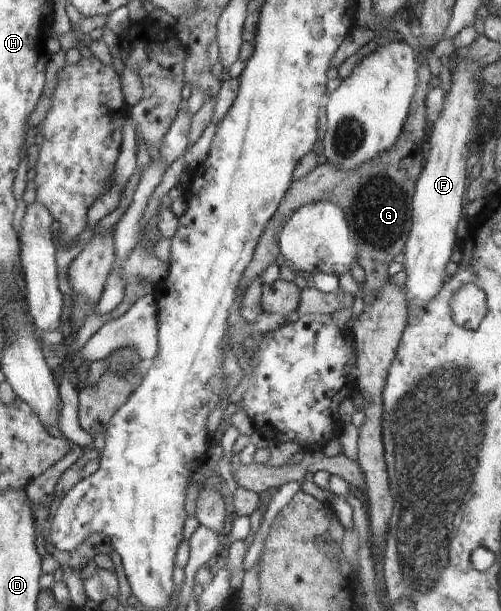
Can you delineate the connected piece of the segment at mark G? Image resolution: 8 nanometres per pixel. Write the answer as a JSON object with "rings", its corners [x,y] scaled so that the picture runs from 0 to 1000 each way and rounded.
{"rings":[[[856,74],[828,77],[838,100],[836,113],[832,113],[832,139],[820,164],[816,188],[788,237],[752,257],[737,260],[709,278],[685,283],[669,270],[653,265],[637,268],[607,290],[583,296],[565,329],[557,332],[549,352],[537,358],[537,365],[521,383],[501,430],[485,444],[473,483],[485,483],[481,473],[497,470],[511,453],[521,452],[533,437],[549,430],[549,424],[559,414],[557,383],[569,372],[575,357],[607,334],[635,329],[665,329],[685,342],[685,349],[691,352],[693,372],[717,404],[709,427],[729,444],[731,460],[725,466],[729,501],[741,499],[756,486],[756,480],[768,473],[768,466],[778,457],[776,432],[800,421],[816,378],[820,378],[824,349],[820,322],[826,321],[828,301],[836,285],[844,280],[852,257],[856,209],[848,188],[848,159],[860,146],[856,142],[860,116],[844,79],[854,79]]]}

